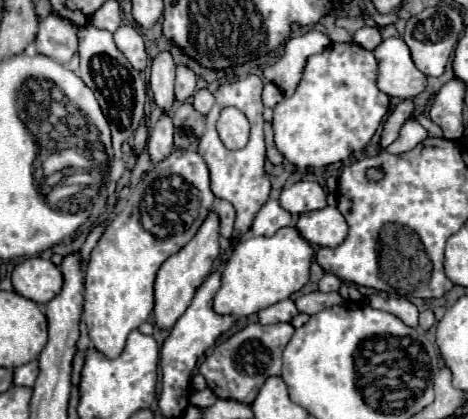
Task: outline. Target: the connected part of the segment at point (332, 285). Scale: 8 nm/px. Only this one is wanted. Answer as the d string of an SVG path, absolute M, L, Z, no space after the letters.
M325 274L321 278L321 282L319 282L321 292L333 292L333 290L339 290L339 286L341 286L341 280L337 276L333 276L333 274Z

